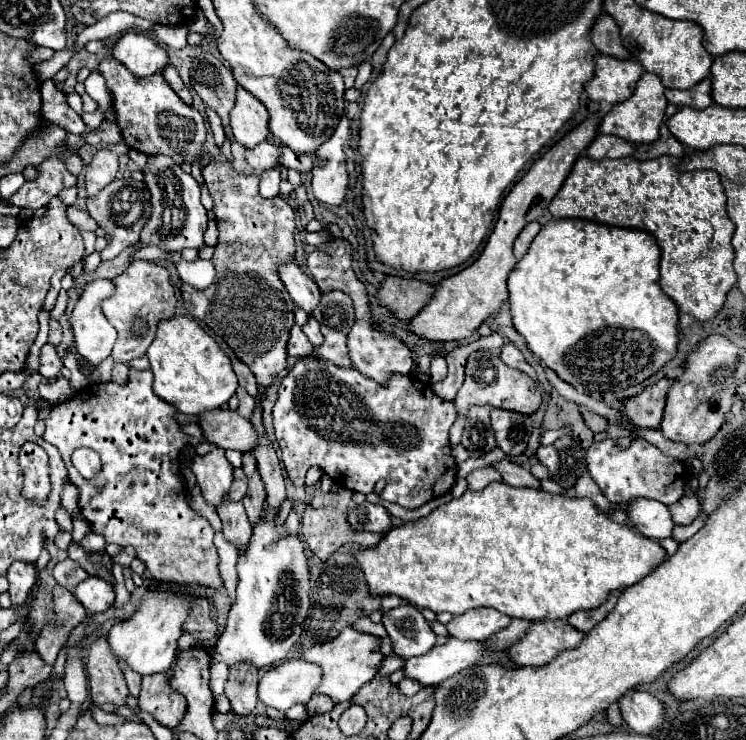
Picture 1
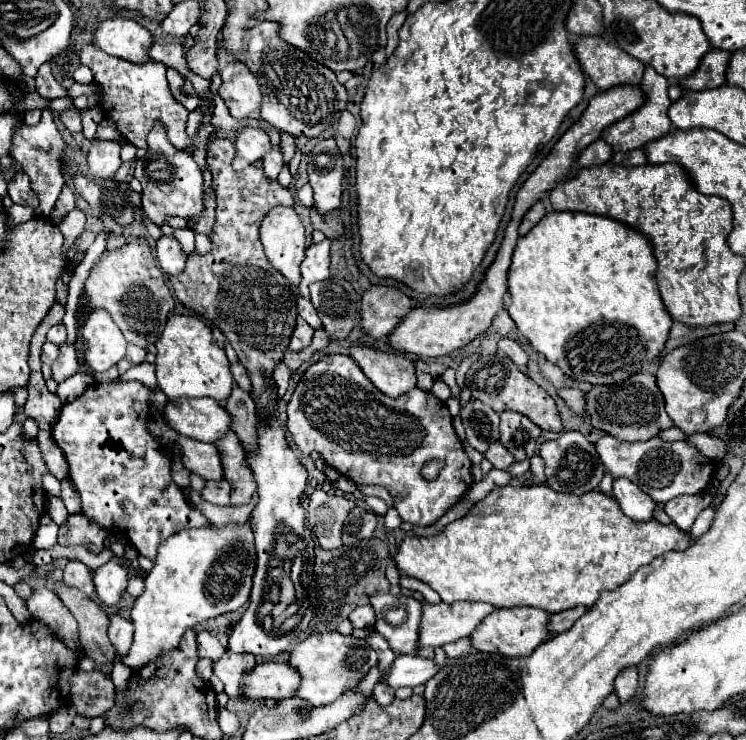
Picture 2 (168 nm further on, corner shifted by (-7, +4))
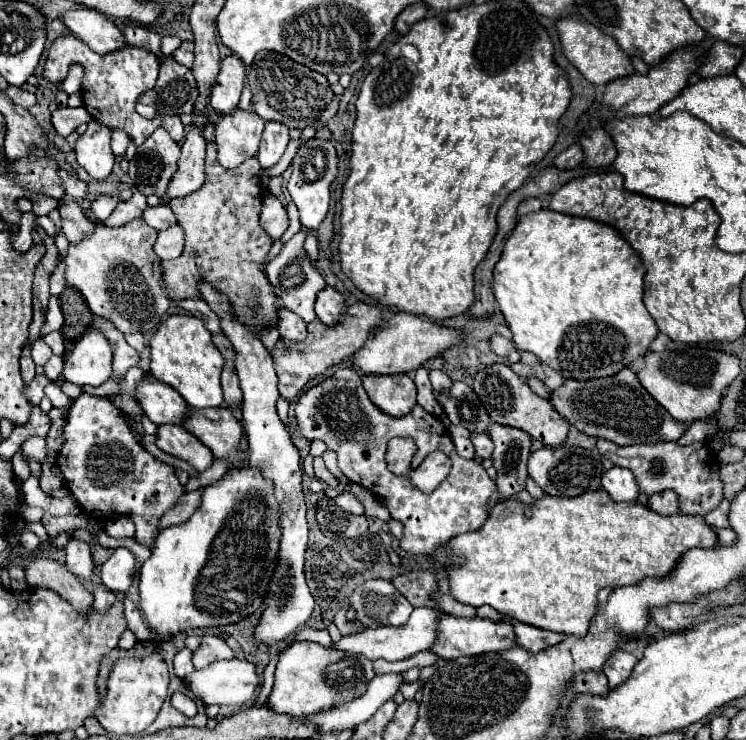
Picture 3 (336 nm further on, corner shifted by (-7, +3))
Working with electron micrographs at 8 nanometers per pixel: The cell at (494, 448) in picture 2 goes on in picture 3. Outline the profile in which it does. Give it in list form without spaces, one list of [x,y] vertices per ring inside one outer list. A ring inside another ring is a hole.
[[[472,434],[472,442],[474,442],[478,458],[490,458],[492,456],[494,444],[492,444],[488,434]]]

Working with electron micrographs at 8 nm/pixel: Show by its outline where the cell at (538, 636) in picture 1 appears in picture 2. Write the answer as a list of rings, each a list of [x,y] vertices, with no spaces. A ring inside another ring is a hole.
[[[532,607],[494,609],[494,611],[492,611],[490,615],[486,615],[486,617],[482,619],[482,623],[472,631],[470,643],[472,643],[474,649],[486,651],[486,653],[500,653],[500,655],[508,655],[508,657],[528,655],[528,653],[534,651],[534,647],[538,647],[542,641],[550,639],[550,635],[546,635],[546,617],[550,617],[550,613],[538,611],[538,609],[532,609]]]

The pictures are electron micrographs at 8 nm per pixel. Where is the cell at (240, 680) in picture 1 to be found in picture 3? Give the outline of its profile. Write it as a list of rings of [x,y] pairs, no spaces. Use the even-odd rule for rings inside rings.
[[[204,636],[202,646],[194,652],[194,668],[206,668],[206,664],[218,662],[218,660],[232,660],[234,650],[218,636]]]

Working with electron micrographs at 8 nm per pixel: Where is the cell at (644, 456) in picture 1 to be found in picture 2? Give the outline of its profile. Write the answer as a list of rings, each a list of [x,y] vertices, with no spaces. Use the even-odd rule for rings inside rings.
[[[604,435],[596,443],[596,451],[604,467],[612,473],[612,477],[628,477],[656,503],[666,503],[678,495],[702,493],[712,481],[714,469],[716,469],[716,465],[708,457],[704,457],[696,447],[688,445],[686,441],[666,443],[660,437],[654,437],[650,441],[626,443],[626,441],[614,439],[612,435]]]

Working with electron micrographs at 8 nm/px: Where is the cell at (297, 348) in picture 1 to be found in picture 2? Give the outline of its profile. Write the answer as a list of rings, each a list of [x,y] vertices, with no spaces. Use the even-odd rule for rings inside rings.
[[[298,317],[298,319],[296,319],[296,329],[294,329],[294,333],[290,335],[290,345],[288,345],[288,347],[290,347],[292,351],[302,351],[304,347],[310,345],[312,333],[314,333],[314,329],[312,329],[302,317]]]

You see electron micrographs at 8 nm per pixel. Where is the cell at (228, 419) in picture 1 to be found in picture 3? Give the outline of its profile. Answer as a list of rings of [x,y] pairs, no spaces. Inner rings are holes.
[[[142,378],[142,382],[138,384],[138,390],[136,390],[136,400],[142,406],[144,414],[158,426],[184,424],[188,418],[190,408],[186,404],[186,400],[182,400],[182,396],[174,388],[162,384],[154,378],[150,378],[150,380]]]

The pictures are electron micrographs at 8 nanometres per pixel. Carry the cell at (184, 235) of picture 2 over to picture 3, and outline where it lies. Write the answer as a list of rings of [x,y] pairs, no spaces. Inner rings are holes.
[[[160,204],[158,208],[148,206],[144,212],[144,220],[156,230],[168,230],[170,226],[176,226],[176,216],[168,204]]]

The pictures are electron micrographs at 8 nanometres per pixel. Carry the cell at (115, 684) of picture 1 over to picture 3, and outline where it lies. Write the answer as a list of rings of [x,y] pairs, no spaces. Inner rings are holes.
[[[36,558],[26,568],[26,582],[32,588],[50,588],[52,592],[58,592],[82,616],[86,616],[92,610],[92,594],[78,582],[74,574],[66,570],[64,564],[58,564],[56,560]]]

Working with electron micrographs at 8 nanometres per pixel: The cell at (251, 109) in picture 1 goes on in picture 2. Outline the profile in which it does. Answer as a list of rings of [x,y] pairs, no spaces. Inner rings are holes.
[[[232,61],[220,73],[222,73],[222,85],[218,89],[218,95],[230,109],[232,117],[236,119],[258,117],[262,95],[252,71],[244,63]]]

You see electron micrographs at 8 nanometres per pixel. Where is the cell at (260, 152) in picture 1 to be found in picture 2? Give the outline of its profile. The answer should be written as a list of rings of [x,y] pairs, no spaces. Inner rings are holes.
[[[244,125],[236,133],[234,147],[236,147],[236,155],[232,159],[232,167],[236,171],[240,171],[246,165],[262,159],[262,155],[272,147],[272,143],[270,143],[268,135],[262,129],[258,129],[254,125]]]

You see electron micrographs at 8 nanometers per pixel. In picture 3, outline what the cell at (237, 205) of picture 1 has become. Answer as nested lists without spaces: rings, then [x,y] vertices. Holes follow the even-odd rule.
[[[208,142],[206,182],[190,196],[168,202],[186,236],[184,254],[176,260],[162,262],[162,278],[170,300],[178,304],[194,296],[200,298],[198,284],[206,282],[230,300],[232,314],[256,336],[264,330],[278,328],[280,312],[278,298],[270,288],[270,280],[266,280],[266,256],[272,242],[258,224],[264,200],[260,174],[262,166],[258,158],[248,158],[234,170],[222,168],[218,164],[218,148],[214,148],[214,142]]]

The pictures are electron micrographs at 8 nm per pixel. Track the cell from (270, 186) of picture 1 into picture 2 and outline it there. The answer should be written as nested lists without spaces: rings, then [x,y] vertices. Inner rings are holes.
[[[280,145],[272,147],[272,149],[264,155],[262,163],[264,163],[264,171],[266,171],[266,175],[268,175],[270,179],[276,179],[276,177],[278,177],[278,173],[282,171],[282,167],[284,167],[284,161],[282,161],[282,149],[280,149]]]

